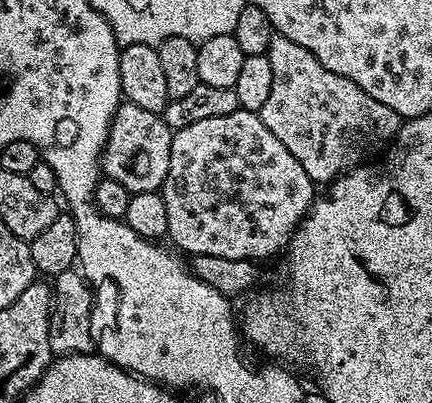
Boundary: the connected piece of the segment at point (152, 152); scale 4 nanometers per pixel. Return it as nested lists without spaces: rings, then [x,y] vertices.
[[[120,104],[111,120],[111,130],[101,158],[102,176],[117,179],[131,194],[154,193],[162,190],[169,171],[169,151],[173,130],[160,114],[144,111],[136,105]]]

